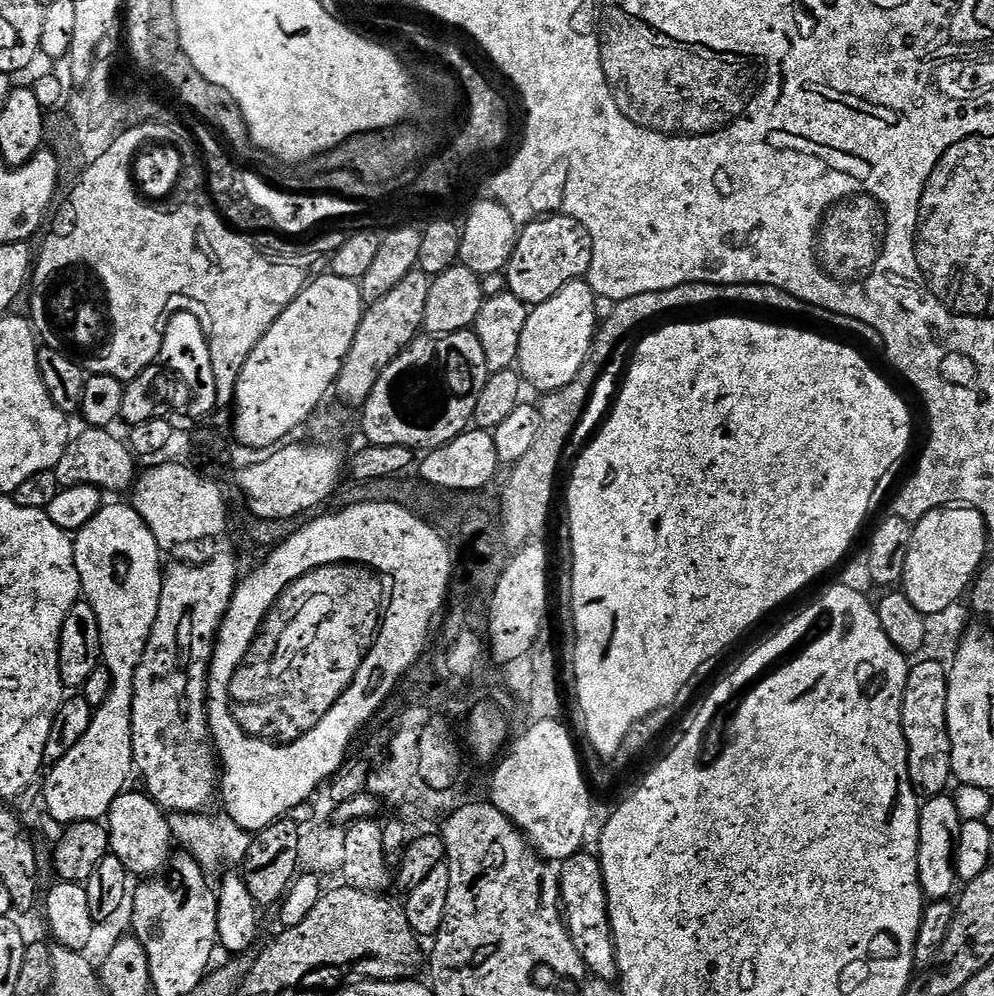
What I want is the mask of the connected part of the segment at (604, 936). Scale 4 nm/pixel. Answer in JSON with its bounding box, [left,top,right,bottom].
[558,850,617,980]

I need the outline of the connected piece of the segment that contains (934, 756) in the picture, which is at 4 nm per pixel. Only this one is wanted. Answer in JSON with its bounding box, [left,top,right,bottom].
[902,660,953,797]

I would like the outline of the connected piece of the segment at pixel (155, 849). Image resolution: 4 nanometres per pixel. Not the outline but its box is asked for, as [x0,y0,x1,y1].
[106,790,174,878]

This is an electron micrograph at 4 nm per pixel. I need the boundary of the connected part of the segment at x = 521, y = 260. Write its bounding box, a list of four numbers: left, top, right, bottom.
[506,214,592,306]

